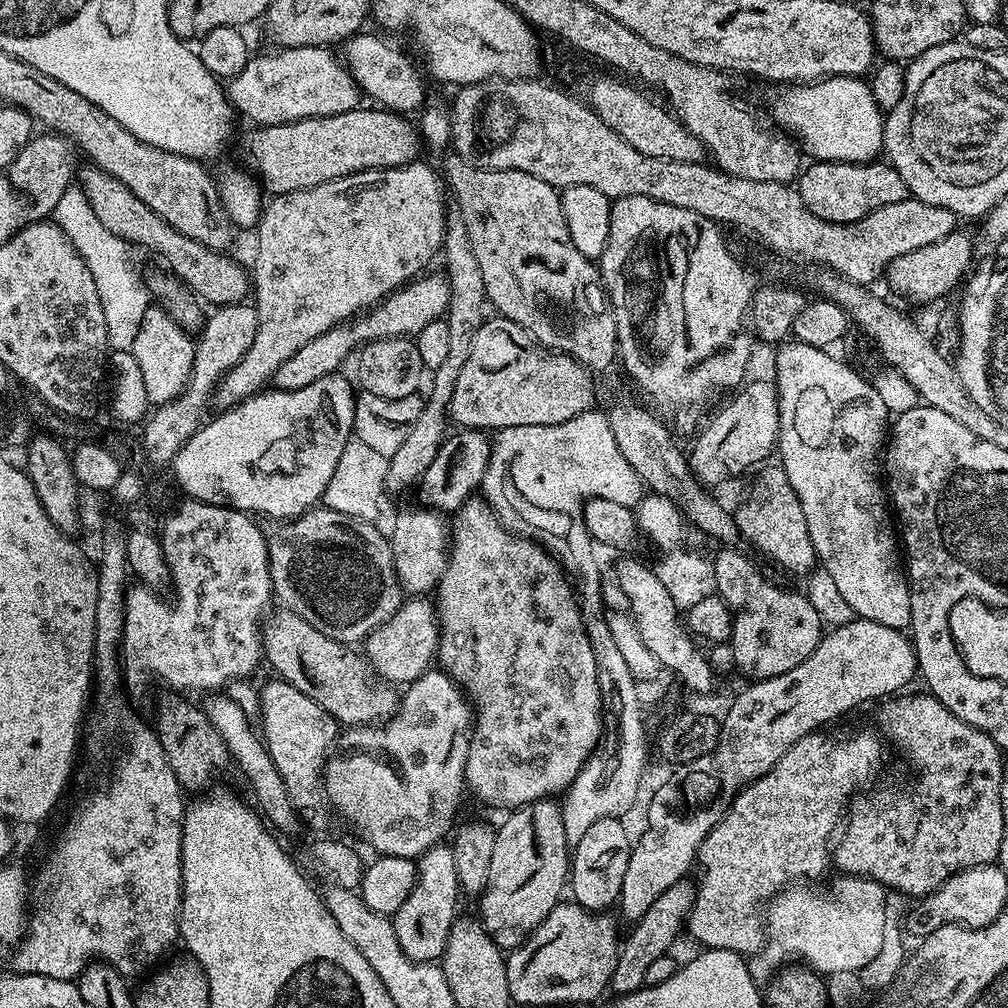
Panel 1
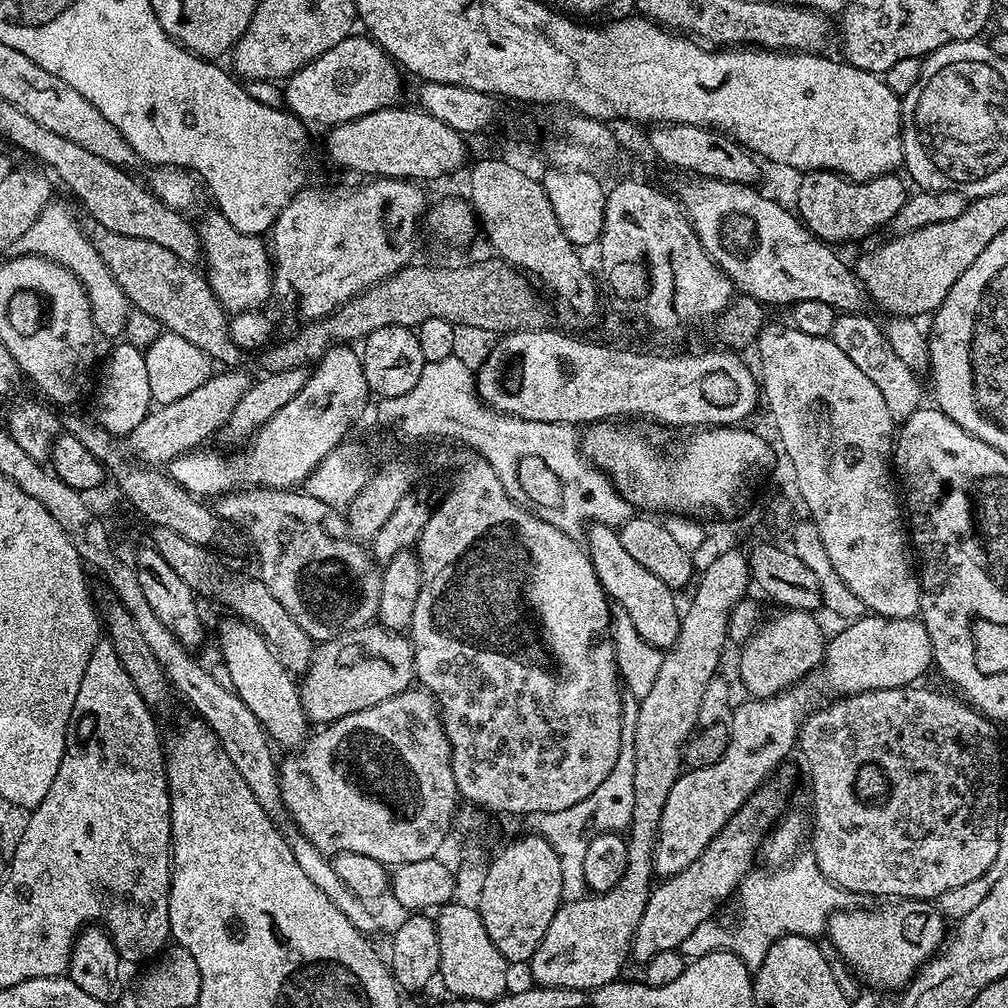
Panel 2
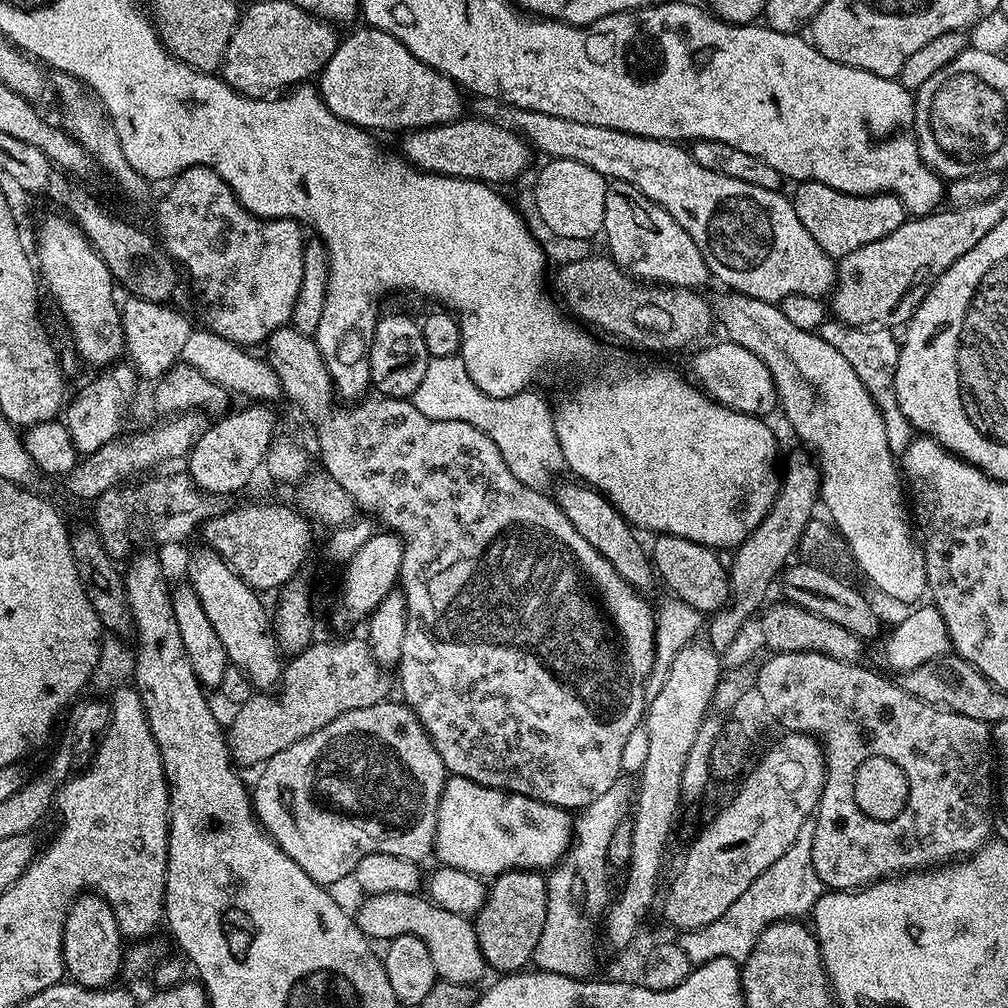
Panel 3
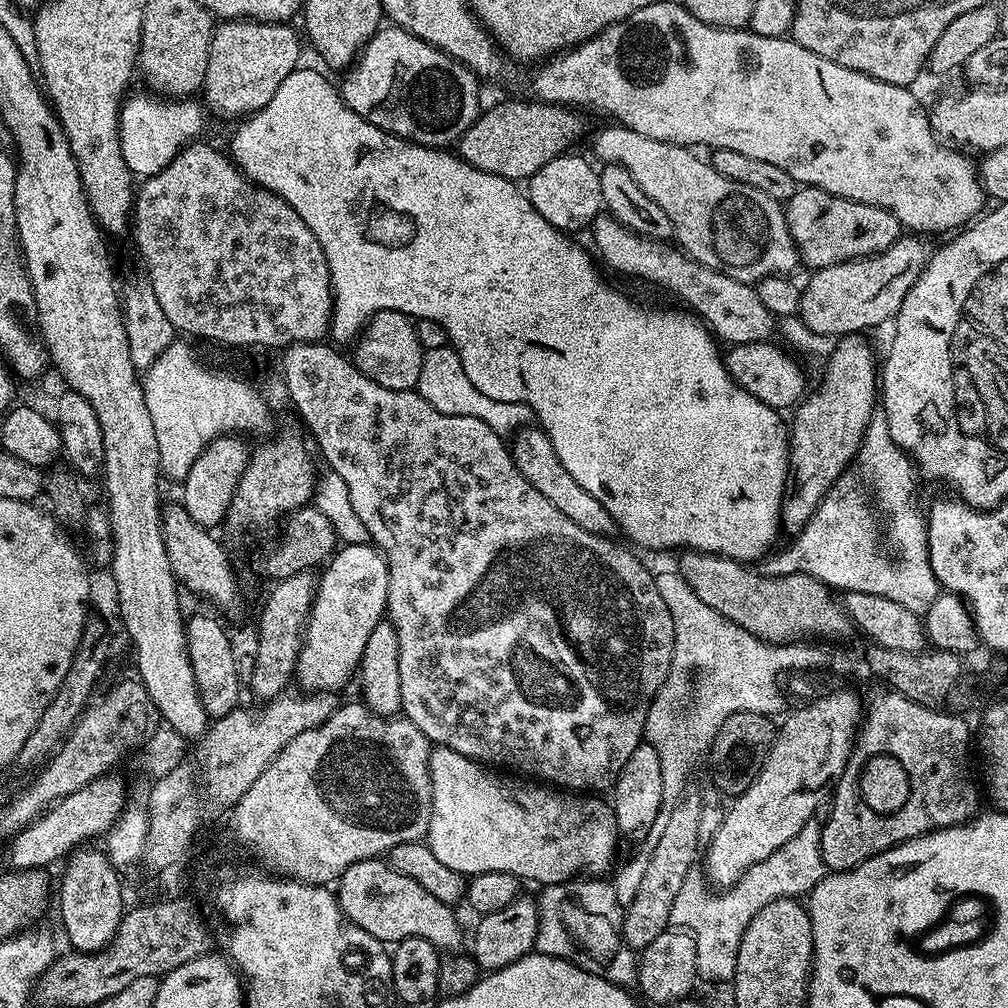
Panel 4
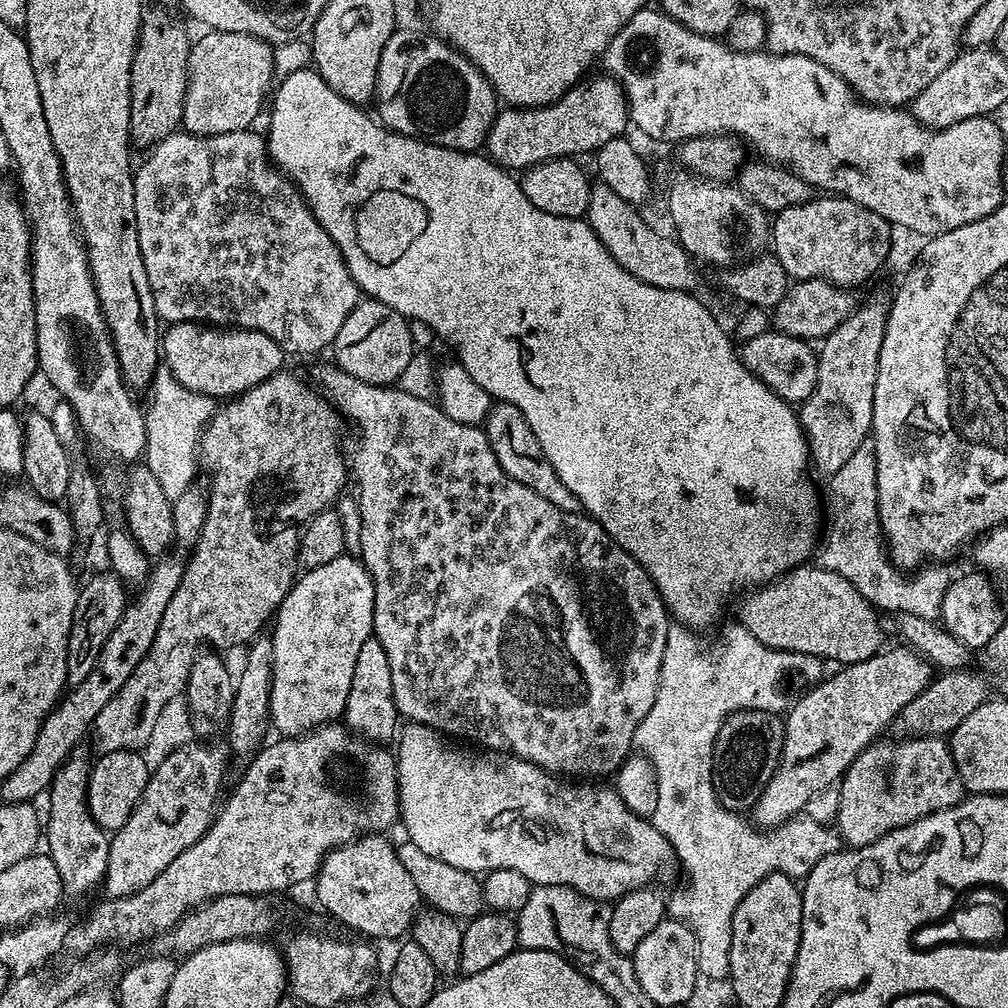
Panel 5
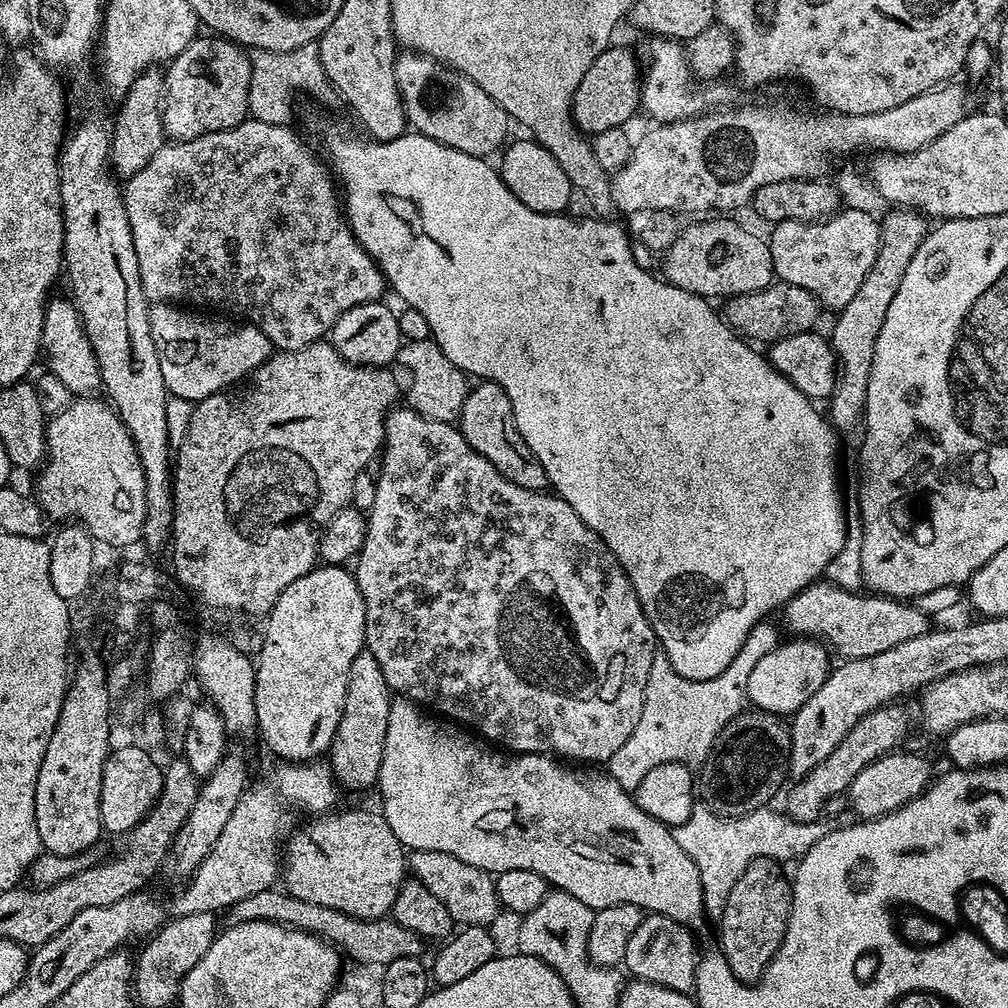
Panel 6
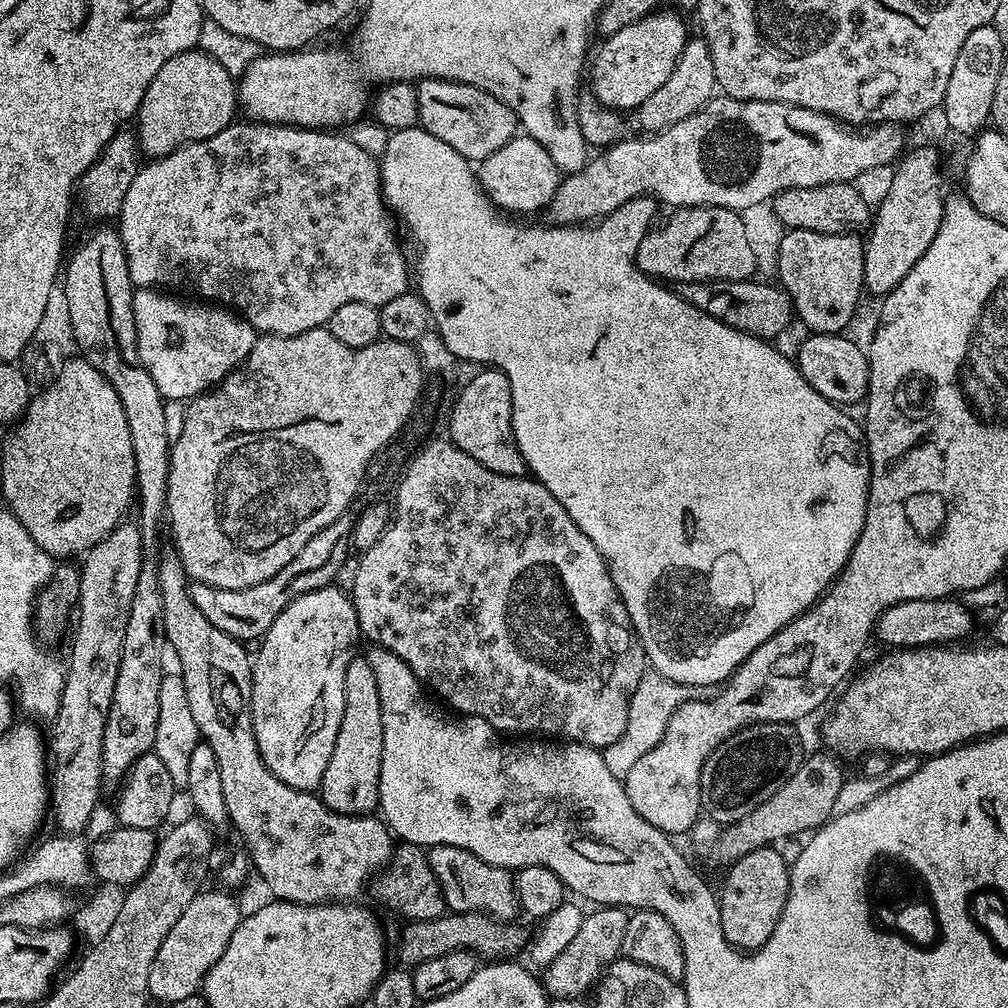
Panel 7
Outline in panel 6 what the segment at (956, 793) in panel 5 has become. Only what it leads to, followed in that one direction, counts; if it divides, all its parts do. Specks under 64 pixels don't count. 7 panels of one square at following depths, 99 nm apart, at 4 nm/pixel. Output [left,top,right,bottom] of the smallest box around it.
[846,750,934,821]

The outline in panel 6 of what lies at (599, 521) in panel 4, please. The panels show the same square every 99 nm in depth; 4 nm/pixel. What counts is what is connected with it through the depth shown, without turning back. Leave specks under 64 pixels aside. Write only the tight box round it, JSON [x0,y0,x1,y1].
[458,380,549,492]

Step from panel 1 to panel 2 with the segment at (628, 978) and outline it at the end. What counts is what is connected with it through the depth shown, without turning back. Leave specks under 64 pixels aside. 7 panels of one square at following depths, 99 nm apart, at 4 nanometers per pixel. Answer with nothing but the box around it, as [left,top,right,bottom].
[632,766,796,966]

